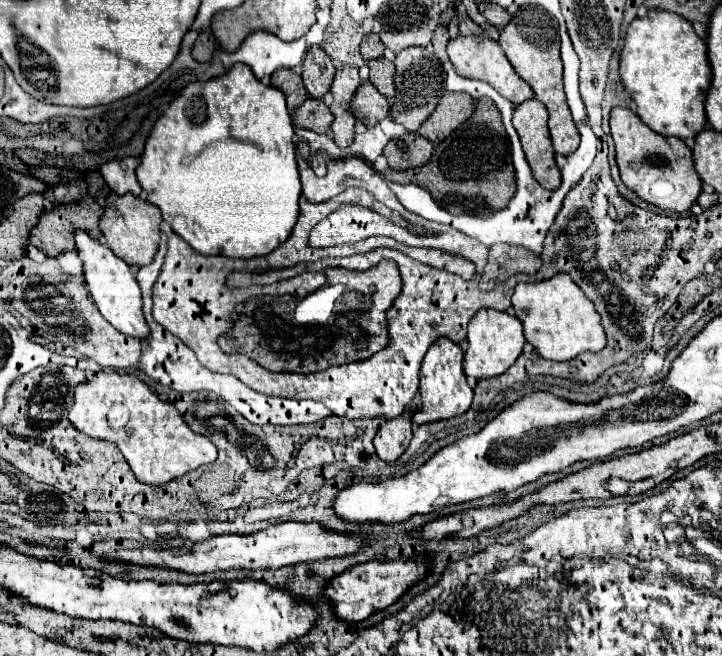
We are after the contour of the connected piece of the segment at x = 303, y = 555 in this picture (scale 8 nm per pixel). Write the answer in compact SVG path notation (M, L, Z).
M286 522L286 524L274 524L266 526L260 532L238 536L238 534L222 534L212 536L204 542L196 542L192 546L180 546L170 550L156 550L156 548L142 548L142 550L118 550L110 552L104 558L108 562L130 562L140 566L154 566L154 568L168 568L168 570L180 570L186 574L204 574L204 572L218 572L218 570L262 570L262 568L282 568L290 564L300 562L314 562L322 558L334 558L334 556L346 556L348 552L356 552L356 548L362 548L360 538L352 538L338 532L328 532L320 528L320 524L310 522Z

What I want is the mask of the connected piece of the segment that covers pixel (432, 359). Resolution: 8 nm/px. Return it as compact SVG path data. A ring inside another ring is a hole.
M440 338L432 344L432 348L426 352L420 368L420 394L422 394L422 408L412 414L412 422L426 424L436 420L446 420L464 414L472 404L472 388L466 384L466 376L462 370L462 348L448 340Z

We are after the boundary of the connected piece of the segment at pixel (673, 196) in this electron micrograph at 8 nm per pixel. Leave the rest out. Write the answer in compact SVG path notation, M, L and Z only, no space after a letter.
M614 108L610 116L610 132L616 144L616 162L624 184L642 200L672 212L686 212L702 192L702 180L692 162L692 150L674 138L652 132L632 110Z

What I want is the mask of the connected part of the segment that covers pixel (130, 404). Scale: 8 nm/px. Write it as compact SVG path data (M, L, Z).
M102 370L92 380L78 384L74 398L76 402L70 410L74 428L92 438L114 442L134 476L144 484L166 484L216 460L216 446L206 436L192 432L180 412L170 402L160 400L136 376Z

